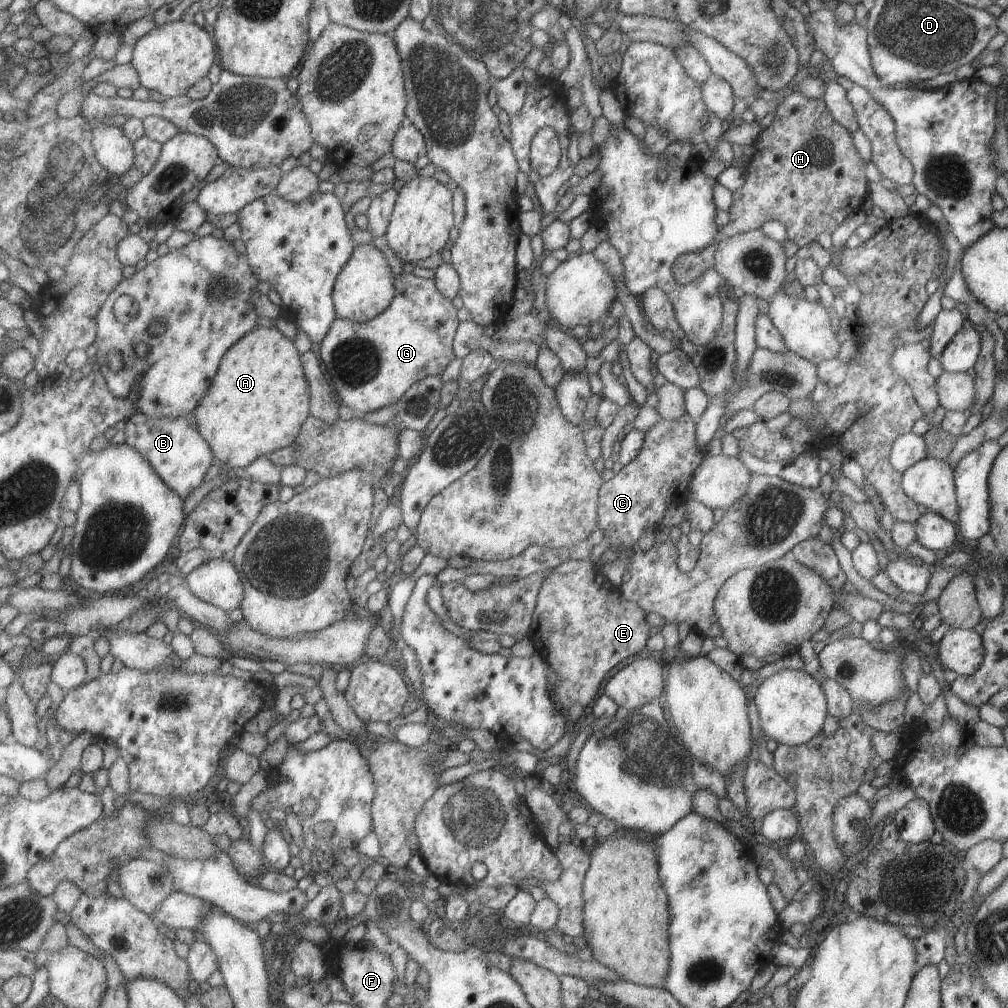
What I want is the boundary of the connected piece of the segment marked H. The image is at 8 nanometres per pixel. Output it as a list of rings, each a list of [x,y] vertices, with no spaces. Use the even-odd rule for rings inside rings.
[[[798,89],[787,98],[783,98],[775,110],[775,116],[765,130],[757,133],[756,154],[749,158],[745,168],[744,182],[741,188],[732,192],[733,204],[729,206],[729,222],[720,227],[720,234],[707,248],[697,252],[681,254],[671,266],[673,278],[679,284],[687,284],[697,278],[699,272],[714,268],[714,251],[721,237],[760,229],[761,224],[775,220],[787,232],[787,239],[802,248],[817,240],[821,232],[832,233],[850,213],[857,213],[868,194],[868,184],[864,176],[866,163],[854,148],[851,134],[837,124],[827,111],[823,100],[805,97]]]

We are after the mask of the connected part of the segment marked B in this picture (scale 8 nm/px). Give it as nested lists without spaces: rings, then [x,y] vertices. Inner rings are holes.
[[[138,413],[126,422],[124,429],[126,443],[137,448],[149,460],[161,480],[165,480],[165,484],[173,488],[183,500],[203,484],[215,457],[209,442],[200,432],[195,416],[193,413],[179,418],[149,418],[147,414]]]

